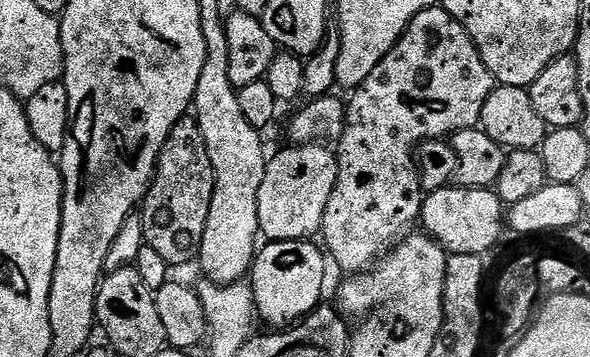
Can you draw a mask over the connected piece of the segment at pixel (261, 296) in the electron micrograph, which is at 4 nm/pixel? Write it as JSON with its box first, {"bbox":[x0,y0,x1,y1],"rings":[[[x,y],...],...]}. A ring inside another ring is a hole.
{"bbox":[248,240,328,328],"rings":[[[307,240],[305,242],[271,242],[267,241],[265,245],[261,247],[255,253],[254,256],[254,264],[250,268],[250,272],[248,275],[248,285],[250,291],[254,293],[254,308],[259,319],[262,318],[264,321],[267,322],[267,327],[270,328],[289,328],[294,325],[296,322],[302,321],[303,318],[306,317],[307,314],[311,314],[312,311],[317,310],[320,303],[323,301],[322,298],[322,289],[326,286],[326,262],[328,266],[328,258],[327,255],[324,253],[323,247],[321,245],[313,246],[315,243],[313,241]]]}

